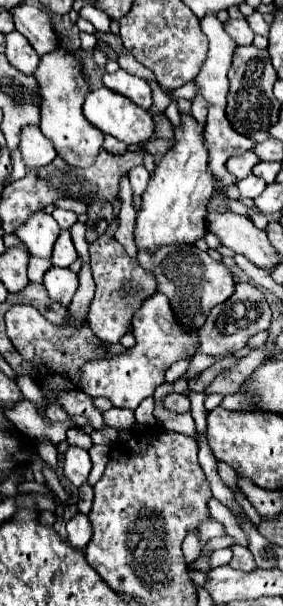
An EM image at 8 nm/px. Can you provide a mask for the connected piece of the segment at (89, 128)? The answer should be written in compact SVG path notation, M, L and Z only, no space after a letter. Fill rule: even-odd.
M56 49L40 59L40 65L34 75L38 77L42 89L42 111L40 111L42 133L52 141L56 153L66 163L72 163L72 167L86 169L94 165L94 159L102 151L104 135L94 125L90 125L82 115L82 103L88 85L82 79L80 63L74 57L70 57L64 49Z

